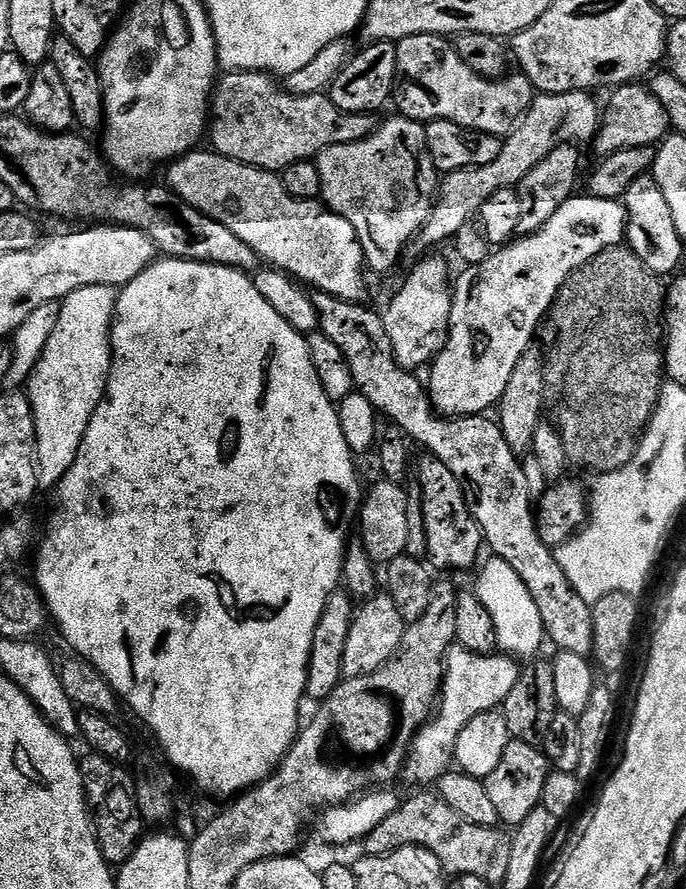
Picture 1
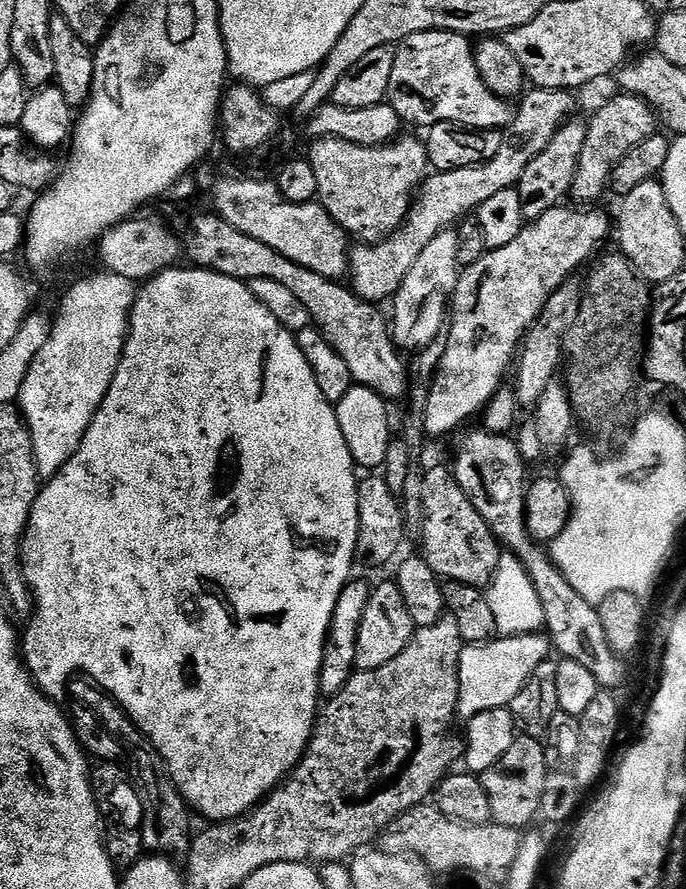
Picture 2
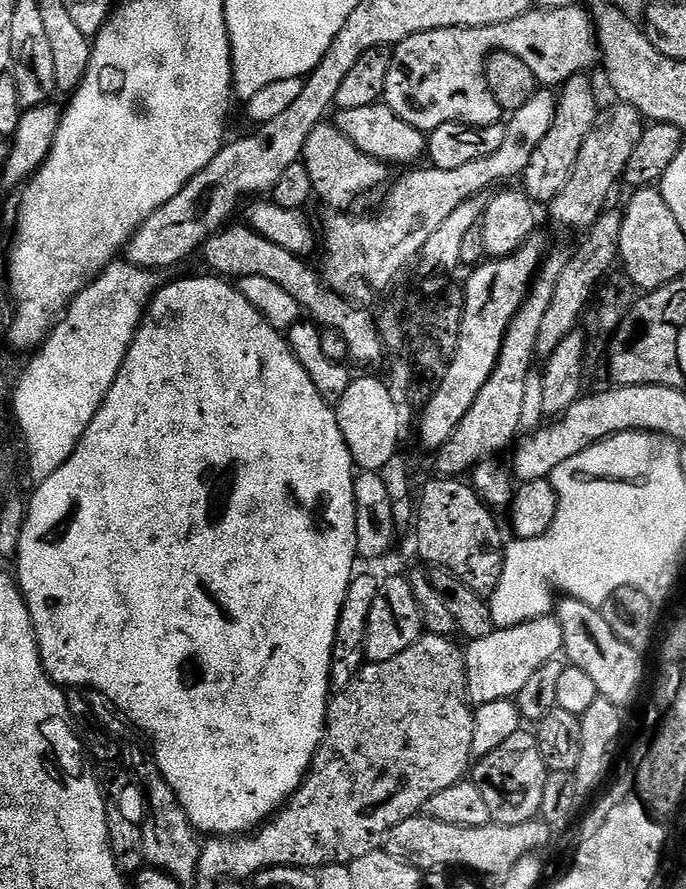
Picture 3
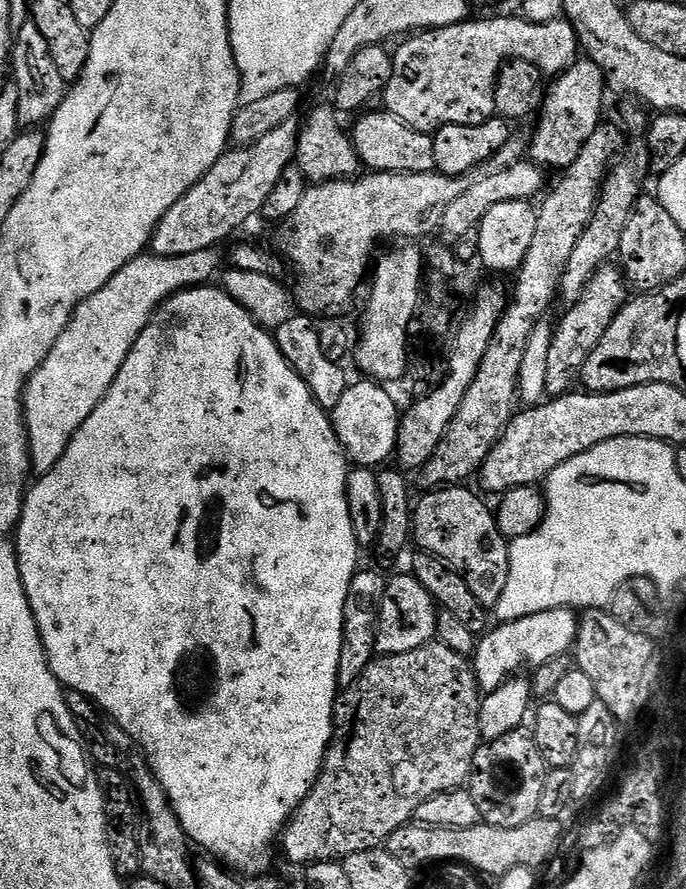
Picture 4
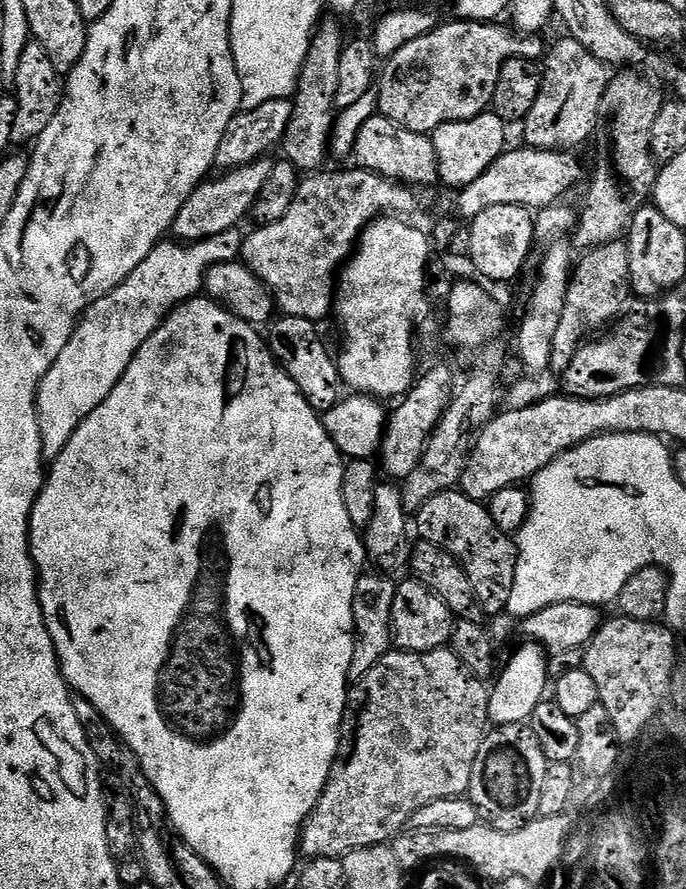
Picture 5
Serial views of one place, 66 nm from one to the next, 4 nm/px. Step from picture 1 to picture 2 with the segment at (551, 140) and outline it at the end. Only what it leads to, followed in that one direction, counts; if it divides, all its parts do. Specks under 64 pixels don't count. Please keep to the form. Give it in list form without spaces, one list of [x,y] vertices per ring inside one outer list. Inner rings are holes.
[[[533,87],[525,91],[519,97],[518,107],[503,133],[504,141],[494,158],[462,170],[433,171],[421,184],[408,211],[408,219],[394,235],[378,244],[357,243],[349,251],[346,276],[352,279],[350,287],[356,296],[377,306],[383,305],[383,300],[384,303],[391,301],[402,286],[402,278],[410,274],[410,266],[414,266],[418,254],[426,250],[431,239],[439,232],[447,232],[459,225],[492,195],[507,188],[516,188],[526,166],[530,166],[530,162],[534,162],[534,158],[550,146],[550,138],[554,138],[557,130],[573,115],[572,96],[571,91],[558,88]]]

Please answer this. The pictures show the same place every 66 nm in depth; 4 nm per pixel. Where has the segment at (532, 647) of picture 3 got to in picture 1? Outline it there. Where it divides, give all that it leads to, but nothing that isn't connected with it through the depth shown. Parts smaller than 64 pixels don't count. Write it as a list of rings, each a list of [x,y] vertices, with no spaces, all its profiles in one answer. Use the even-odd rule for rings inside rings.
[[[459,646],[451,648],[444,662],[444,678],[438,697],[438,707],[412,741],[402,773],[403,779],[408,779],[412,784],[420,784],[416,786],[435,785],[443,772],[453,767],[456,739],[463,727],[472,718],[478,717],[478,714],[499,709],[506,694],[514,690],[514,682],[518,682],[520,670],[521,665],[508,654],[479,656]]]

